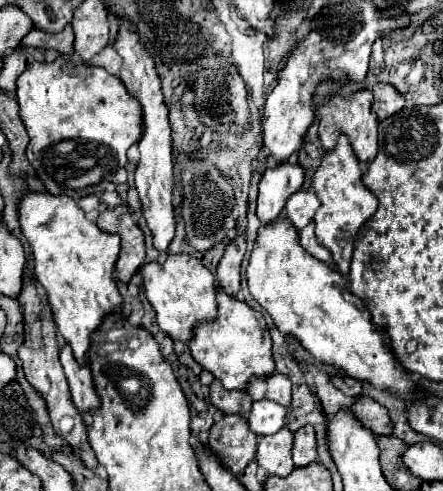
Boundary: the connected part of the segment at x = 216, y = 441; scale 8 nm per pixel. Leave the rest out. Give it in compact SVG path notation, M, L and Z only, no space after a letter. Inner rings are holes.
M225 415L209 431L209 447L219 453L233 475L239 475L255 457L257 435L241 415Z

